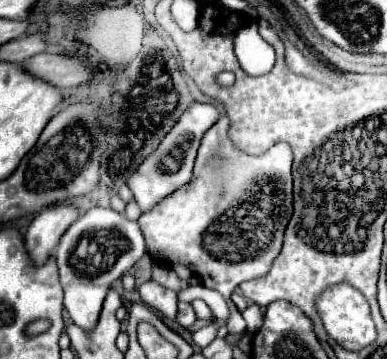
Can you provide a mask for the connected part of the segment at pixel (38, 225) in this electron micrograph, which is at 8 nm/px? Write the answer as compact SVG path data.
M62 203L40 211L24 233L24 247L34 267L44 265L56 251L58 239L78 219L76 207Z

